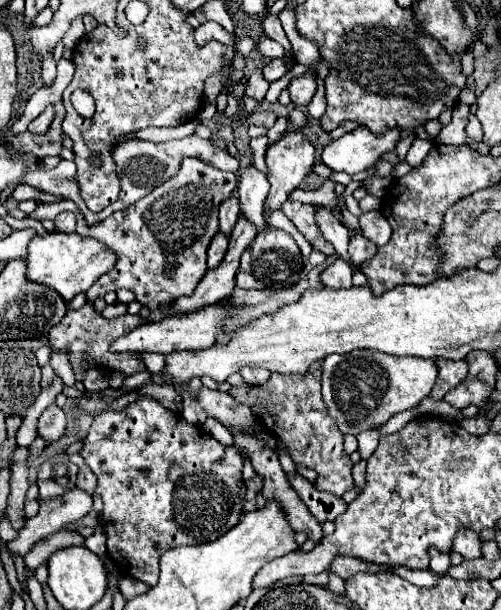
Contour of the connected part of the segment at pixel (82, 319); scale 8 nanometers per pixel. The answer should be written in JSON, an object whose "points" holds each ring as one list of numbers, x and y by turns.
{"points":[[87,300,79,310,69,310,69,312,63,316,63,320,61,320,57,326,51,328,51,332,49,332,49,344,51,344,53,350,63,350,63,348,67,348,70,353,70,362,74,368,76,381,82,382,86,375,86,369,83,368,83,354,91,354,91,356,95,356,97,360,103,360,105,364,109,364,109,368,111,368,113,372,125,372,127,376,131,376,131,374,135,374,135,372,145,370,145,366,143,366,139,354,131,354,131,352,129,352,129,354,113,354,113,352,109,352,109,344,111,344,115,338,127,334,131,328,135,328,135,326,139,326,139,324,143,324,141,316,131,316,131,314,119,316,119,318,115,318,115,320,105,320,105,318,95,310,93,302]]}

